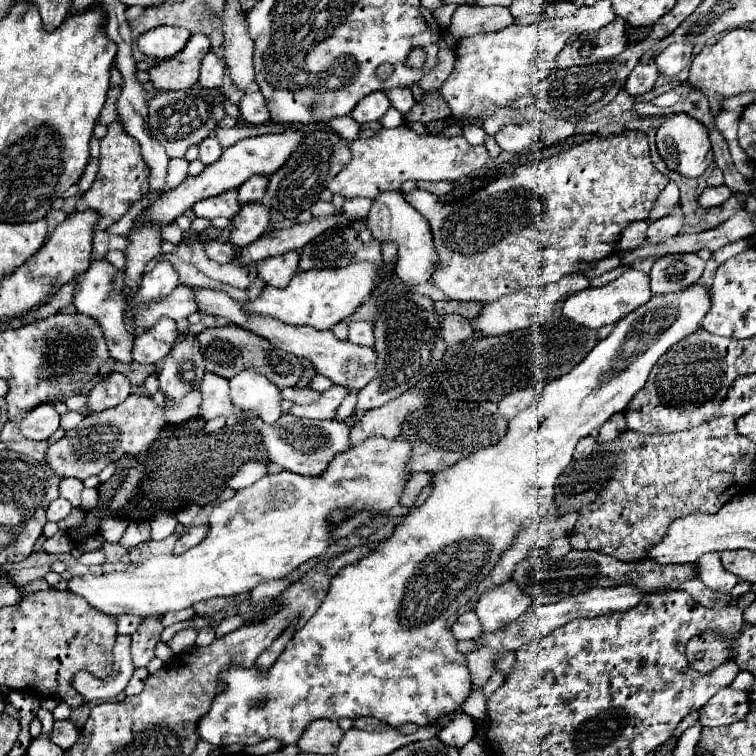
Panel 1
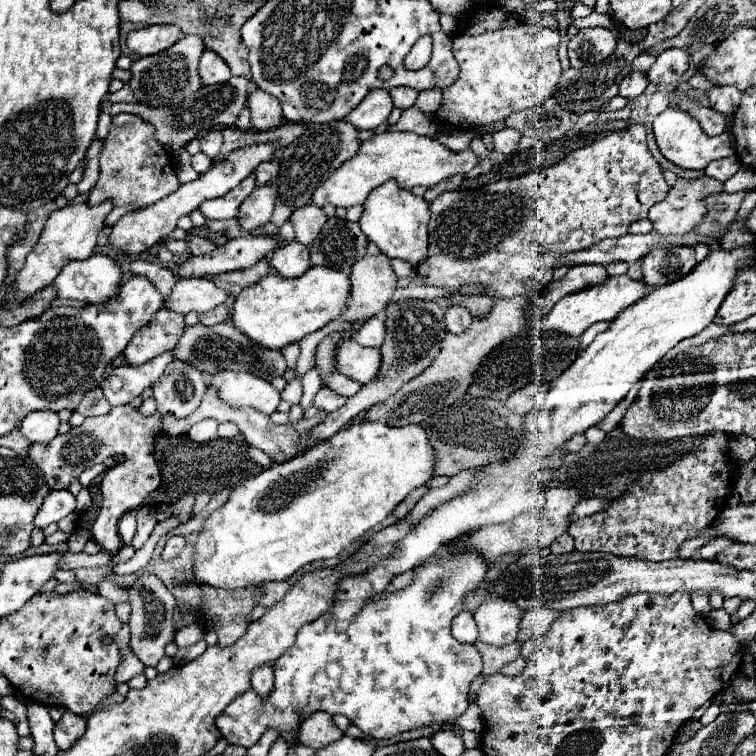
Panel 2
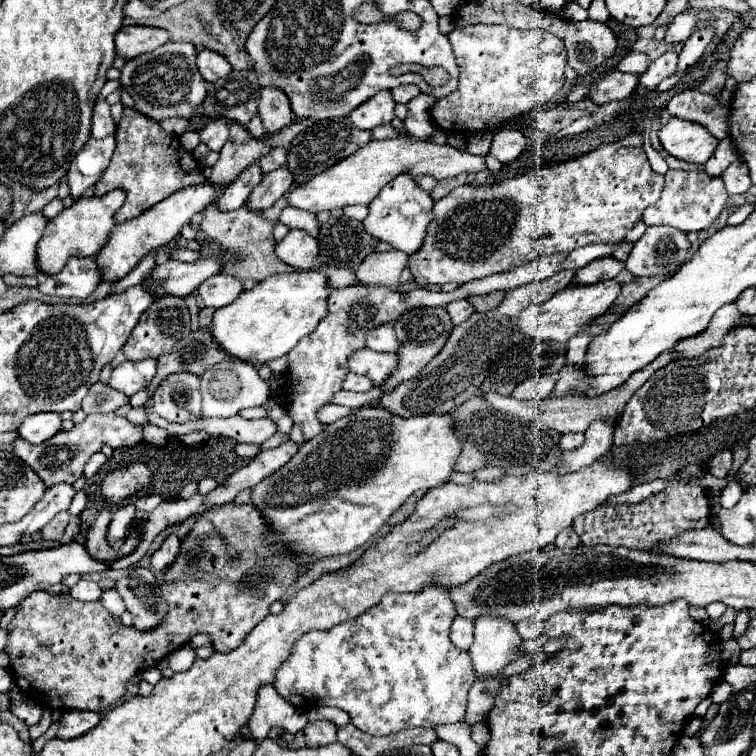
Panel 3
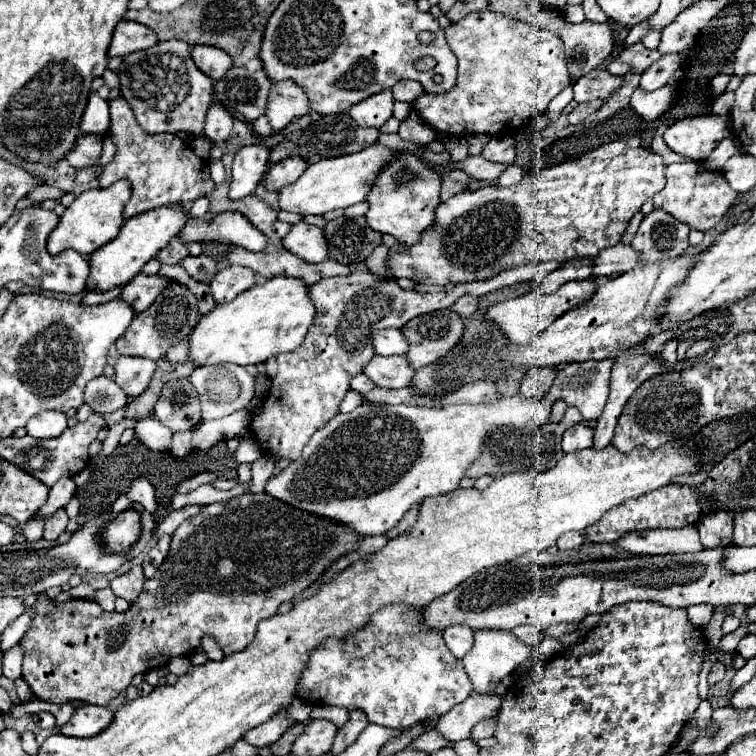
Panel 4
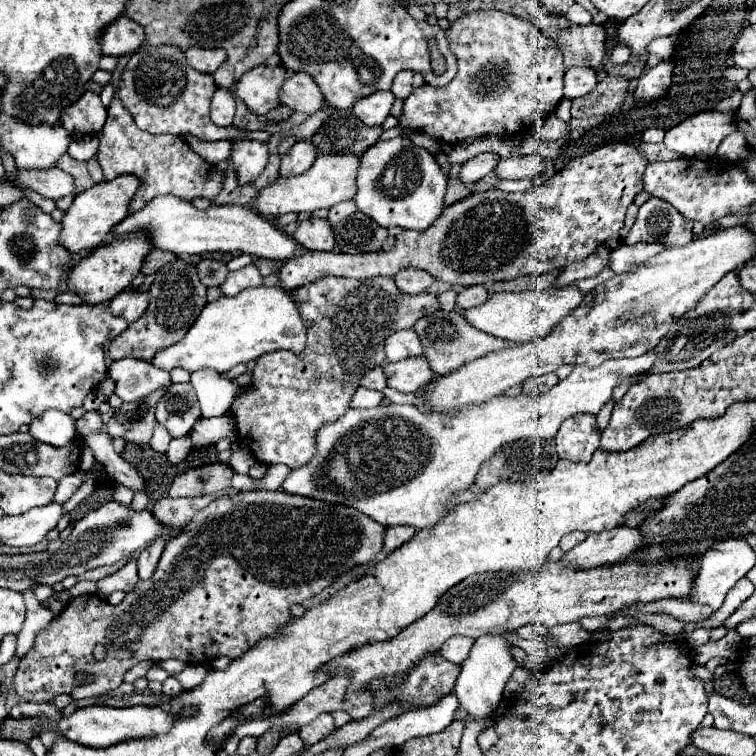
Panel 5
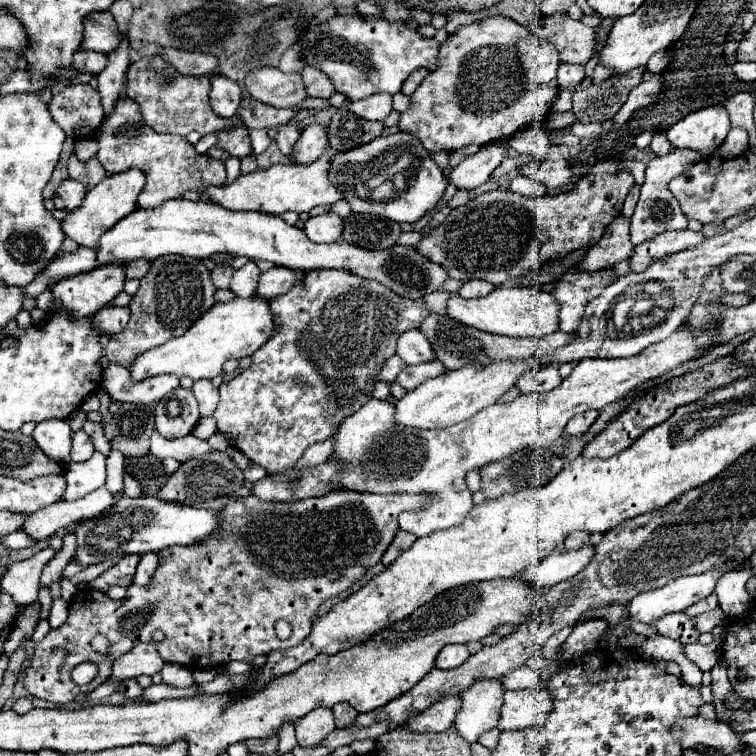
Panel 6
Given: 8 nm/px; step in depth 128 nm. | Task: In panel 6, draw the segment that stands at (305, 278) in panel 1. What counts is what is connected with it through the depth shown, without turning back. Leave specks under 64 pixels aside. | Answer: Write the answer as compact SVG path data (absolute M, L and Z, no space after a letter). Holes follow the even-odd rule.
M260 296L252 298L234 298L230 302L216 302L196 324L180 338L168 340L160 348L148 350L138 356L132 364L132 378L144 380L148 376L156 376L162 372L172 372L178 378L190 376L198 378L214 378L224 372L224 364L228 360L240 360L244 356L252 356L270 336L274 336L278 324L270 312L270 302Z

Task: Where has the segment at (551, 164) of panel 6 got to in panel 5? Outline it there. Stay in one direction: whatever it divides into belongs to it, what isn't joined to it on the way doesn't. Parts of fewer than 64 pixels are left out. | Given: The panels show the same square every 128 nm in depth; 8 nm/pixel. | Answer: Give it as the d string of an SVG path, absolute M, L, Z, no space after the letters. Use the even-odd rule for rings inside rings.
M510 156L502 158L494 170L496 178L510 180L510 178L534 178L538 172L544 170L544 160L540 156Z

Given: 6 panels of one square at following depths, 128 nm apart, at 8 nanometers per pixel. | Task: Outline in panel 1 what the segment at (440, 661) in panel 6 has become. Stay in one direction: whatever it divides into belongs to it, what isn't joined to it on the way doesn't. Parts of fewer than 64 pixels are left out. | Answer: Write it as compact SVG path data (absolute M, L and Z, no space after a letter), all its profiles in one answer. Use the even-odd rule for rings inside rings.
M468 610L468 612L462 612L454 626L452 626L452 634L456 640L476 640L480 634L482 634L482 628L480 628L480 620L476 616L474 610Z

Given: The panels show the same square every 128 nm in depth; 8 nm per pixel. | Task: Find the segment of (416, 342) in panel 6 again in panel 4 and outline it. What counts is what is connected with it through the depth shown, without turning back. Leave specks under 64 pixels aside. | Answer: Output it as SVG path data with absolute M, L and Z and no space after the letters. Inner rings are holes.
M380 330L372 338L372 344L376 348L376 354L380 354L380 356L406 354L406 350L408 350L408 342L400 330Z

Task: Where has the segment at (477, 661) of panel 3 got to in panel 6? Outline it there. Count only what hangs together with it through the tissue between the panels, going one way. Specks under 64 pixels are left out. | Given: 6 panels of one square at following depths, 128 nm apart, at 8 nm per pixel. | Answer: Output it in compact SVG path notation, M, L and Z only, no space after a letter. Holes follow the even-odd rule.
M502 678L476 680L476 684L468 688L468 692L462 692L462 706L454 720L460 736L464 736L468 742L476 742L482 732L496 728L502 708L502 696Z

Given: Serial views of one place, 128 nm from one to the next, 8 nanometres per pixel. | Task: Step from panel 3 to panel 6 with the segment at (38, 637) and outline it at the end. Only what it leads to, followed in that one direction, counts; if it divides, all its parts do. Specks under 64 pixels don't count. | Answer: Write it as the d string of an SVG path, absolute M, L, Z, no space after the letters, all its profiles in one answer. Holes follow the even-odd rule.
M338 490L338 492L330 492L328 496L316 496L316 500L302 500L302 502L296 502L296 504L266 504L264 500L256 500L256 496L242 496L242 498L230 498L228 504L224 506L224 510L220 510L220 516L224 516L224 526L228 528L228 536L224 536L224 540L204 540L204 544L188 544L188 546L172 546L172 548L164 548L158 556L160 556L160 564L150 580L148 586L144 588L138 588L136 584L130 584L128 590L126 590L126 598L122 602L116 604L116 600L110 600L104 592L98 592L98 590L92 590L92 588L86 588L86 590L80 590L76 592L76 596L70 600L70 612L68 612L68 620L56 628L56 630L50 630L46 634L46 638L42 642L38 642L34 646L34 656L30 658L30 664L26 668L26 674L22 678L22 684L24 688L28 690L28 694L36 696L36 698L42 698L42 700L48 700L48 702L54 702L56 706L62 706L66 702L72 702L74 696L78 694L88 694L92 692L94 688L98 688L100 684L104 684L108 678L110 678L110 666L116 658L120 658L122 654L130 652L136 644L142 644L142 642L152 642L152 634L156 630L162 630L164 632L164 640L158 642L158 652L160 652L160 658L164 662L176 662L176 664L182 664L186 668L210 668L210 666L220 666L220 664L228 664L232 660L240 660L240 662L246 662L246 664L252 664L252 660L260 654L268 654L272 650L286 650L286 648L292 648L294 644L300 644L308 632L310 632L310 624L312 624L312 616L316 614L318 606L334 596L338 596L340 592L348 590L356 580L360 580L368 568L372 568L376 562L380 562L382 554L386 552L386 548L390 546L392 538L396 536L398 532L398 514L404 512L404 510L418 510L422 508L426 502L426 496L410 496L410 494L358 494L358 492L346 492L346 490ZM278 620L286 620L290 626L292 626L292 634L290 638L286 640L280 640L274 632L274 626ZM96 634L104 634L108 640L110 640L110 654L108 656L100 656L96 654L92 648L90 648L90 640L96 636ZM80 662L94 662L98 666L98 676L96 680L92 680L90 684L86 686L78 686L70 680L70 672L80 664Z

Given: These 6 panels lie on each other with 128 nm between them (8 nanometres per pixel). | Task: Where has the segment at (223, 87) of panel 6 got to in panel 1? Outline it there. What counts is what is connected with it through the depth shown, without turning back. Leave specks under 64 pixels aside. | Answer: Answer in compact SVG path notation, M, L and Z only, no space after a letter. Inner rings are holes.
M208 136L202 144L200 144L200 162L202 164L212 164L214 160L218 160L222 154L222 146L214 136Z

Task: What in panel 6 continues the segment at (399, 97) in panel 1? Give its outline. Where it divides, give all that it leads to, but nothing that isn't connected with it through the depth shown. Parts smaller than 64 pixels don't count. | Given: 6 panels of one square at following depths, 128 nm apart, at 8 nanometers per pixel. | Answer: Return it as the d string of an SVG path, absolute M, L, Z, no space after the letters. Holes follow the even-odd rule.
M426 68L414 70L414 72L404 80L404 84L402 84L402 90L400 90L400 92L402 92L402 94L406 94L406 96L410 96L426 76L428 76L428 70L426 70Z

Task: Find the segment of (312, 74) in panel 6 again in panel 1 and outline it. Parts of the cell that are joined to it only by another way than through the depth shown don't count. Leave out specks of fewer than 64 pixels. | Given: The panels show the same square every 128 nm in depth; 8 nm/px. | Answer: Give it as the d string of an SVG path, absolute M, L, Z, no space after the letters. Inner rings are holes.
M254 90L242 96L240 112L242 112L242 120L248 124L264 124L270 120L270 112L264 96L260 96L260 90Z

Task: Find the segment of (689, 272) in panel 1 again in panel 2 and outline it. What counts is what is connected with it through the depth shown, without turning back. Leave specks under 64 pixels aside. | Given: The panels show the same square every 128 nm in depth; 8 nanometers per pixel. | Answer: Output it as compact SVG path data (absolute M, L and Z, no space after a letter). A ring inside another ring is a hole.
M656 248L642 260L644 282L648 286L662 286L676 282L696 266L694 248Z

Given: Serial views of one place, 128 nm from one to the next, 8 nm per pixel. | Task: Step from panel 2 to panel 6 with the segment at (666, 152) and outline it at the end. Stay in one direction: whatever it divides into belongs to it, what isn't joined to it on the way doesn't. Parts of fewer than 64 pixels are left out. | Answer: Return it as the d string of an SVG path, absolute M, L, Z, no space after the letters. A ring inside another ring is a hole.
M708 106L676 122L666 136L674 148L688 148L708 156L724 142L728 130L728 112L722 106Z

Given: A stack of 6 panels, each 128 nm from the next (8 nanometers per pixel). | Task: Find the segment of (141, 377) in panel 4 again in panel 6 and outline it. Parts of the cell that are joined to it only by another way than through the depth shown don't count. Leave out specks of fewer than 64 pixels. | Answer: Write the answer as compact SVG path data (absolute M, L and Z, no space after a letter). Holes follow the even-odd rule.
M118 364L104 366L102 388L116 402L132 402L132 404L154 404L160 402L168 392L178 388L180 382L172 374L152 376L144 380L132 380L130 370Z

